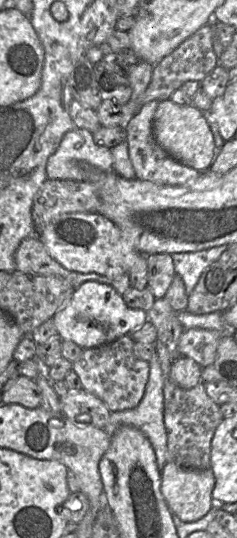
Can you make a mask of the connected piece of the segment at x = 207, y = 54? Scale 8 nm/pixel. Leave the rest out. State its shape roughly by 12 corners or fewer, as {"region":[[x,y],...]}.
{"region":[[211,24],[153,65],[138,109],[170,99],[187,81],[201,82],[217,65]]}

